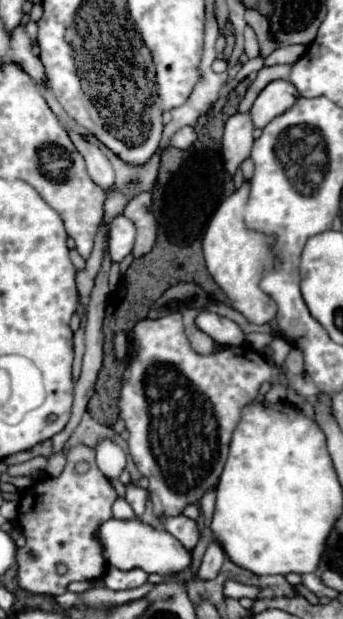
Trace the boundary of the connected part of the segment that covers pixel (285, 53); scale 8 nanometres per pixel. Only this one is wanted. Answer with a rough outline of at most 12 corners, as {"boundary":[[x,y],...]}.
{"boundary":[[302,45],[278,47],[272,51],[264,65],[296,63],[296,57],[304,53]]}

